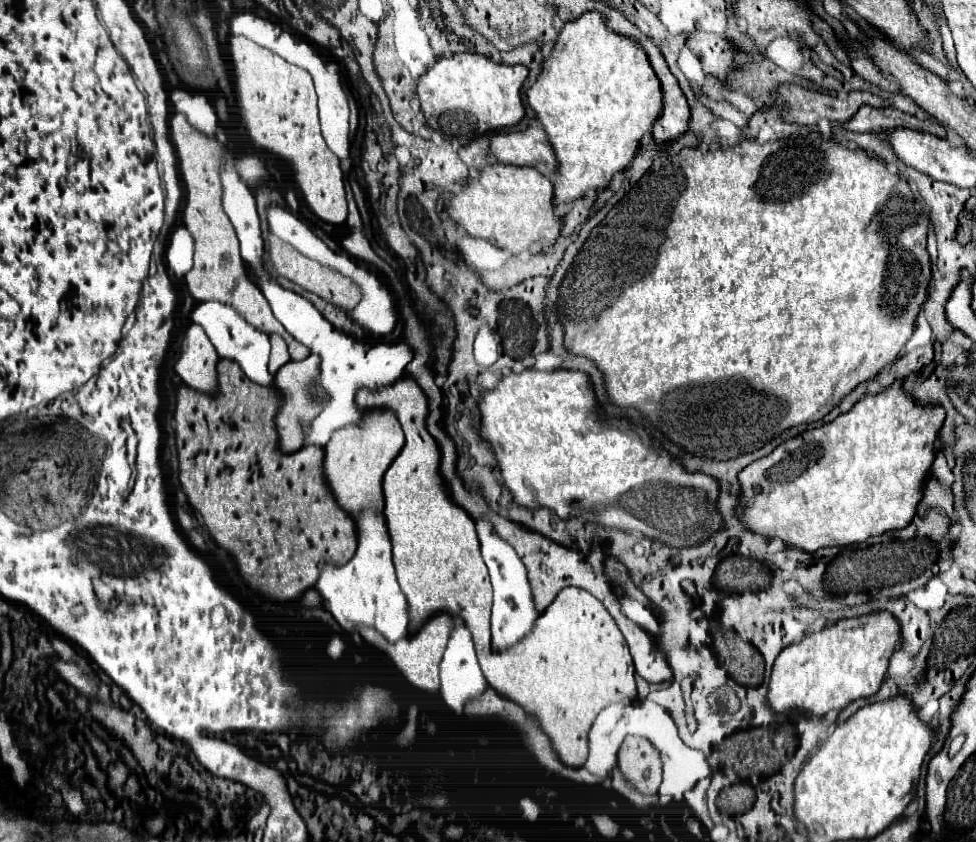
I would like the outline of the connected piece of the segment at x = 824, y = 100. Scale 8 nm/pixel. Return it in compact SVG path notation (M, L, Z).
M783 84L779 86L777 90L779 94L779 100L777 104L783 104L787 106L787 112L785 112L785 120L787 122L801 122L801 124L817 124L819 118L827 118L827 120L851 120L855 116L855 112L859 110L861 104L869 104L873 108L887 108L891 106L889 100L883 100L867 90L853 90L849 94L825 94L825 92L817 92L817 90L809 90L809 88L803 88L803 86L797 86L797 84Z

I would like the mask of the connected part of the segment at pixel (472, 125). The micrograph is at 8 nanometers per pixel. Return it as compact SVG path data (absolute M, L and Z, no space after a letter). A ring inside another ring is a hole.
M465 52L441 58L427 70L427 74L421 76L417 86L423 116L427 124L445 140L467 146L493 130L521 122L525 116L521 86L527 74L529 70L523 64L505 66L493 62L491 56L483 54Z

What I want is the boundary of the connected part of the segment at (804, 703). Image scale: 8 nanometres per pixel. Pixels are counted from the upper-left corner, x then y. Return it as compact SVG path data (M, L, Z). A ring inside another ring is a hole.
M879 610L867 616L839 620L821 632L805 636L797 644L789 644L777 656L771 672L771 708L775 712L799 708L819 718L829 710L843 710L849 702L875 694L885 678L889 658L899 644L899 634L901 626L895 616Z

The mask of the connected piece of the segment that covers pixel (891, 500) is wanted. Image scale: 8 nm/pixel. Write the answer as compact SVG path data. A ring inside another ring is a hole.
M895 382L879 394L873 394L873 396L867 394L849 412L839 414L833 422L823 424L819 428L805 430L803 434L781 442L769 456L755 460L745 470L741 470L739 472L741 510L745 512L745 516L741 516L741 520L751 532L763 534L767 538L781 538L787 546L795 546L805 552L815 552L825 546L849 546L855 542L863 542L869 536L879 536L879 534L893 530L893 528L905 528L905 524L909 524L909 520L913 520L917 504L921 502L921 492L929 480L929 472L935 462L935 450L937 450L935 442L939 438L939 430L941 430L943 422L945 422L945 408L941 404L921 404L913 394L903 390L903 382Z

